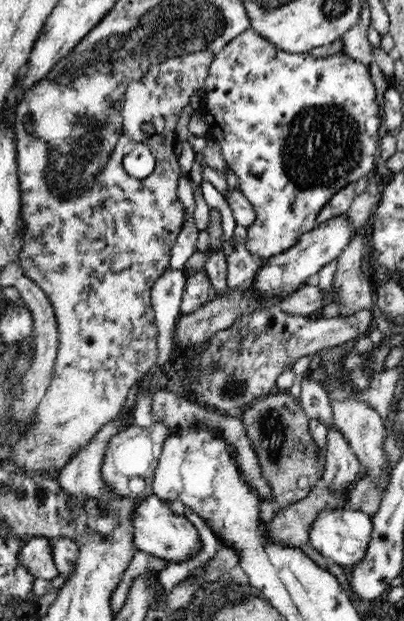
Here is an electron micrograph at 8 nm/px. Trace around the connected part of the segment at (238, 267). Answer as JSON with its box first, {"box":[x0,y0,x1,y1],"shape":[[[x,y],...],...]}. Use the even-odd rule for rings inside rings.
{"box":[227,247,260,289],"shape":[[[237,247],[227,257],[227,284],[232,289],[243,289],[250,286],[256,273],[260,270],[258,261],[243,247]]]}

